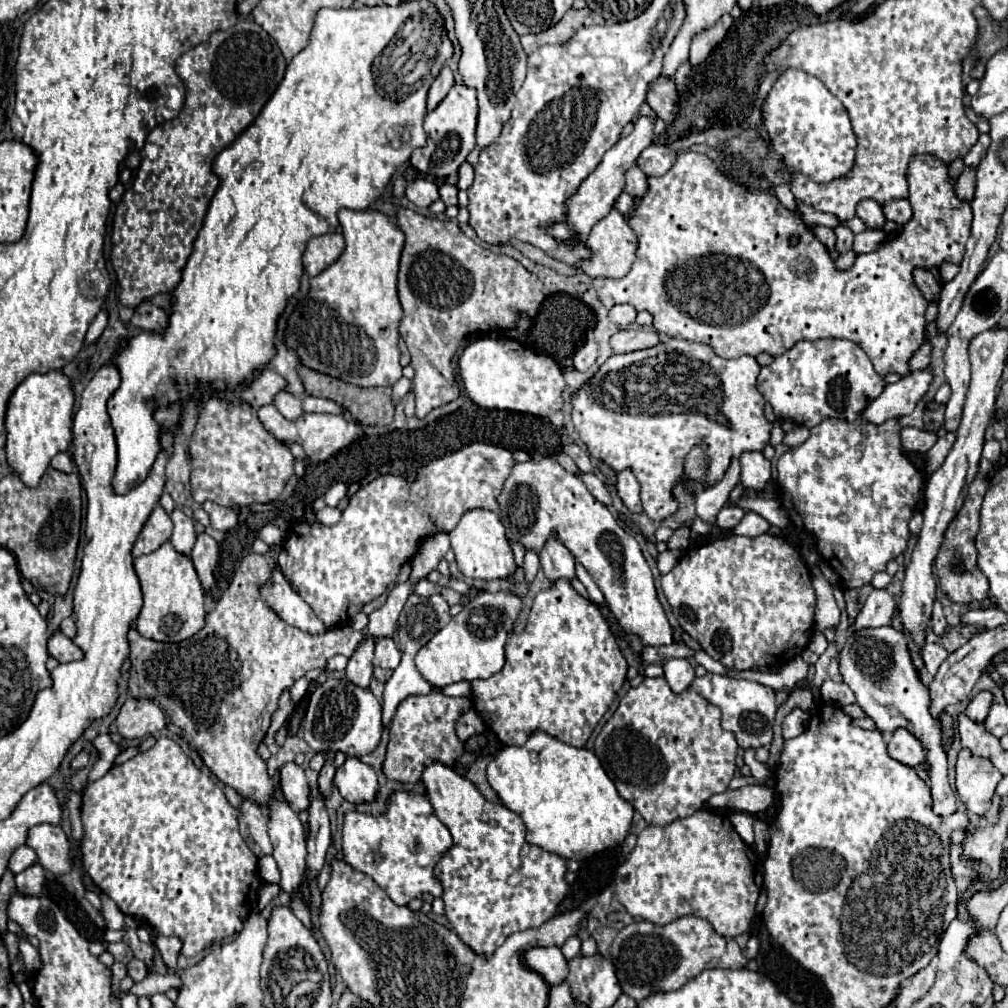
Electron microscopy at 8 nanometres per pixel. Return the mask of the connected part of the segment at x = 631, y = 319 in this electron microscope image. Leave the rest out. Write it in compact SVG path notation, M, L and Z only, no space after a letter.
M615 305L609 313L611 313L611 321L615 321L621 327L635 323L635 317L637 317L637 311L631 305Z

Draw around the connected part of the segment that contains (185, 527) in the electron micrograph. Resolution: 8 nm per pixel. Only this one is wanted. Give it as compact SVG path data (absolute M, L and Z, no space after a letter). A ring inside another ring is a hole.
M175 509L171 513L171 521L173 521L173 535L171 535L171 543L177 551L189 555L193 545L195 545L195 539L197 539L197 533L195 533L195 523L191 517L187 517L187 513L183 513L181 509Z

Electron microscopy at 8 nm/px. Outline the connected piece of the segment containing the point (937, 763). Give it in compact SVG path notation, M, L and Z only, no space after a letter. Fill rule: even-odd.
M877 627L877 629L859 629L855 631L843 645L839 653L839 671L843 681L855 693L859 707L871 717L881 733L893 733L899 727L911 729L915 737L927 747L927 761L931 765L929 781L931 781L931 797L933 811L937 815L949 815L957 811L955 793L947 781L947 757L941 749L941 723L929 715L929 697L927 687L915 673L911 665L911 655L907 649L907 639L893 627Z

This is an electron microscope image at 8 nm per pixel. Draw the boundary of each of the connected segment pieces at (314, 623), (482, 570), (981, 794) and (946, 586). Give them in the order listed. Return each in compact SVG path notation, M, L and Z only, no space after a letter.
M279 569L273 571L273 585L261 587L261 593L267 605L275 609L285 623L299 627L301 631L307 631L311 635L323 635L327 631L323 621L299 597L299 593L289 585L289 581L281 575Z
M469 509L459 519L457 527L449 531L451 547L455 551L455 561L459 565L459 571L471 579L505 579L511 575L517 567L513 561L511 545L507 545L505 529L497 517L497 513L487 509Z
M961 749L957 757L957 793L969 813L985 815L991 807L995 789L1003 779L1001 771L985 757L973 755L969 749Z
M959 515L951 521L949 529L945 531L945 541L937 553L935 569L939 575L939 585L943 587L945 595L955 603L971 603L981 601L987 597L989 581L977 567L977 549L975 549L975 535L979 531L979 515Z

